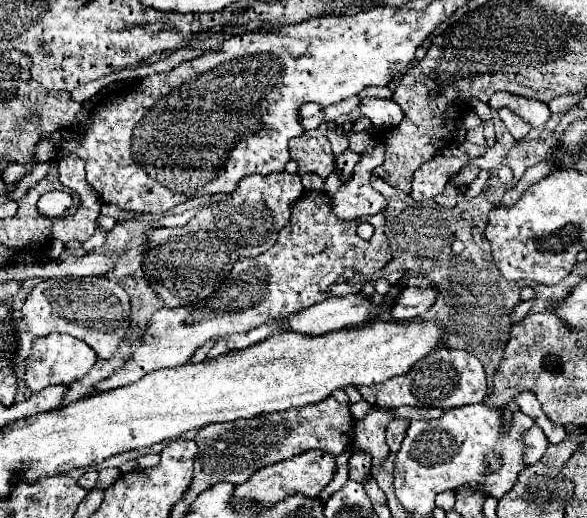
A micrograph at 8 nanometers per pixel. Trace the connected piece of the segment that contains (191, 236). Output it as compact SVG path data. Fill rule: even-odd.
M314 137L292 139L290 155L299 165L298 175L290 175L286 171L250 175L238 183L228 201L202 209L188 225L162 227L150 233L148 251L144 253L144 271L166 307L180 307L180 303L198 303L200 299L206 299L238 259L256 257L268 251L276 243L280 229L288 225L290 201L296 201L304 193L300 175L305 172L327 178L334 169L334 161L324 153L322 145Z

